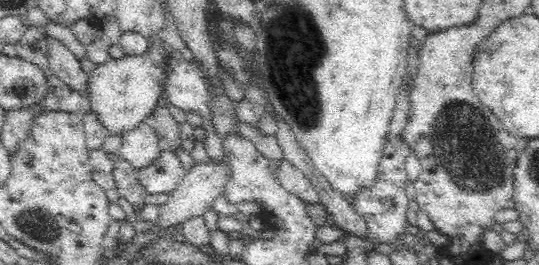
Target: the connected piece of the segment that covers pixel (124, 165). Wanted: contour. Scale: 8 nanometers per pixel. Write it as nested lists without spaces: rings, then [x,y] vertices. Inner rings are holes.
[[[108,153],[106,157],[112,161],[112,172],[119,195],[125,197],[138,211],[142,207],[142,193],[145,189],[139,182],[137,170],[133,169],[119,153]]]

